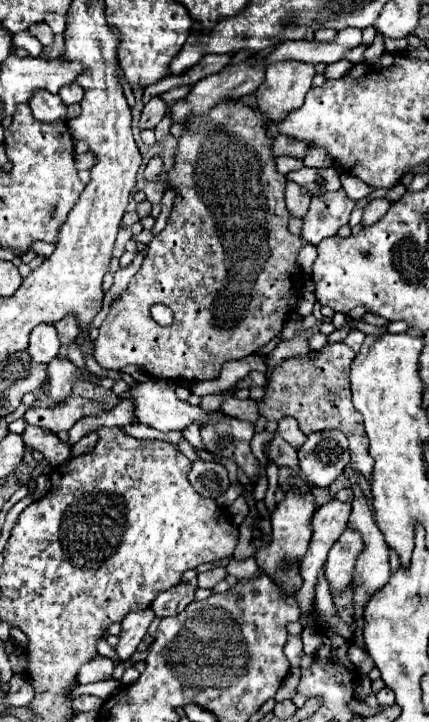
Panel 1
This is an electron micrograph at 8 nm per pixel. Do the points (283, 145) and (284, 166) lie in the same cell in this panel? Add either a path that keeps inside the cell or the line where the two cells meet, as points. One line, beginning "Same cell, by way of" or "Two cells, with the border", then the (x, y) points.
Two cells, with the border (276, 157), (291, 156), (292, 158), (303, 160)

